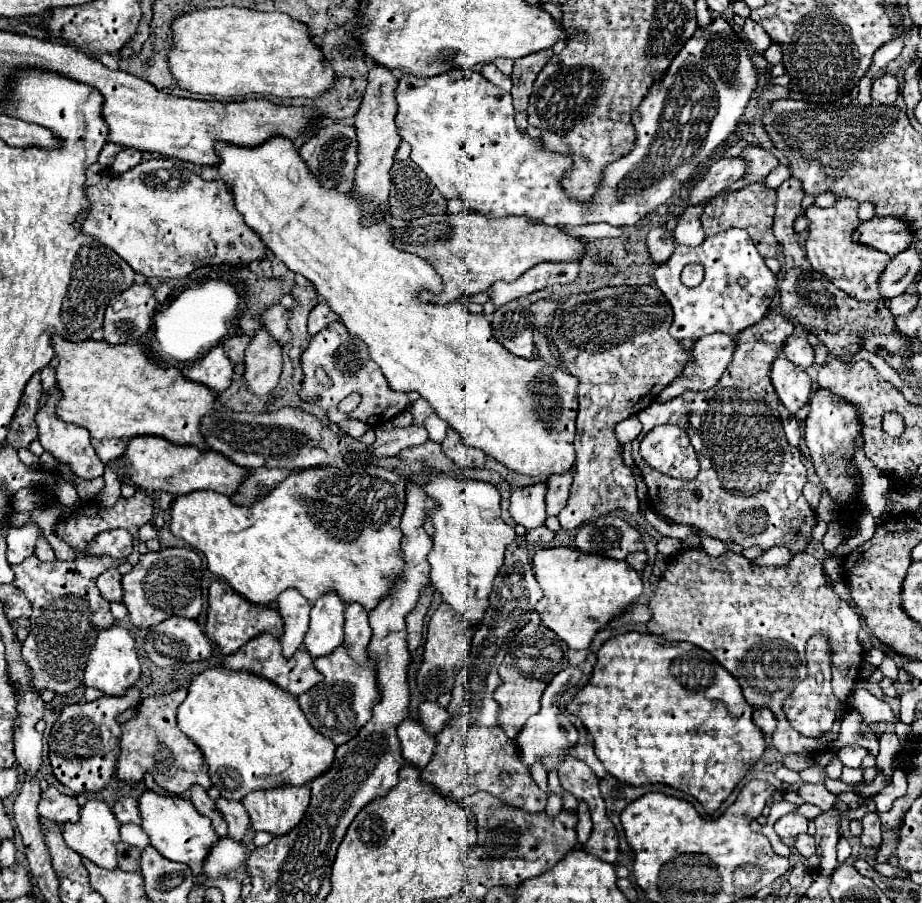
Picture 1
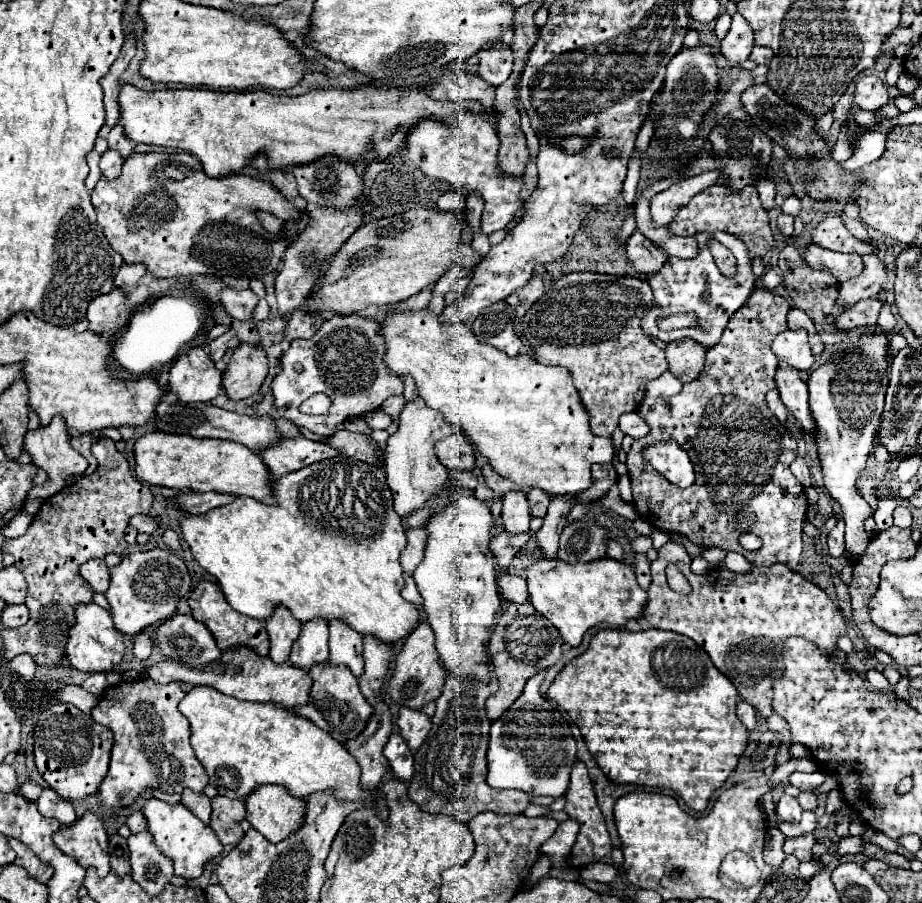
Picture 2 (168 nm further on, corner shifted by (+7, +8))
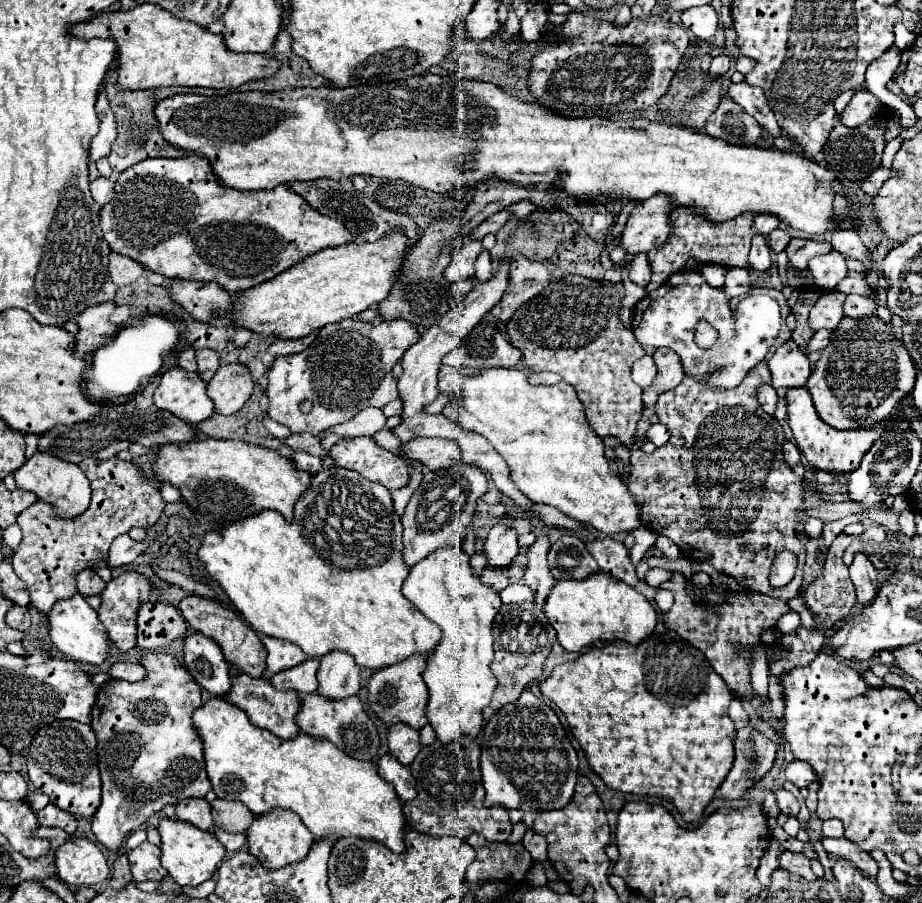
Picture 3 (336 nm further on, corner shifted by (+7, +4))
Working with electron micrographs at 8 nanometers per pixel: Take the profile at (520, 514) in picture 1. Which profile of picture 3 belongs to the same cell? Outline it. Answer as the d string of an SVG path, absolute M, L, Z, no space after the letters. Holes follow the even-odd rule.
M500 520L492 526L492 530L488 532L488 538L484 542L484 556L488 562L488 568L496 568L496 570L504 570L512 564L512 560L518 556L518 542L516 542L518 534L512 532L512 528L504 528L504 524L500 524Z

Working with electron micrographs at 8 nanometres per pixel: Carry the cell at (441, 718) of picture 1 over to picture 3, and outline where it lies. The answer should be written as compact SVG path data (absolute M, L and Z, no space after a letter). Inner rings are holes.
M396 724L388 732L388 752L404 766L408 766L420 752L420 734L406 724Z

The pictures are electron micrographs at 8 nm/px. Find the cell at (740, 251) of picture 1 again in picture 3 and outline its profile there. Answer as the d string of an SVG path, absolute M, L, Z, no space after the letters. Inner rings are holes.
M684 270L680 274L672 274L668 282L646 294L646 298L634 306L632 332L640 344L654 348L666 346L674 350L680 356L686 374L706 382L710 388L730 390L736 388L746 374L766 358L780 332L780 306L766 294L752 294L740 300L736 312L732 314L728 302L730 298L724 290L708 286L698 270ZM700 320L706 320L718 332L718 340L712 348L700 348L694 342L694 332Z

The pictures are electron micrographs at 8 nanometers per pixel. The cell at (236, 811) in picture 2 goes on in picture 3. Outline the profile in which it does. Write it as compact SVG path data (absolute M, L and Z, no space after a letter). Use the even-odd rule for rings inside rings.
M220 798L212 802L212 816L218 828L234 834L246 834L254 820L254 816L248 812L248 808L244 808L244 804L228 802Z

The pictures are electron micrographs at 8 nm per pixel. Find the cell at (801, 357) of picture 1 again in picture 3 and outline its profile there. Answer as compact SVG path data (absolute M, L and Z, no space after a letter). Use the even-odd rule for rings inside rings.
M788 340L782 344L774 356L770 358L770 372L772 372L772 388L800 388L806 386L810 378L810 360L806 354L800 352L796 342Z

